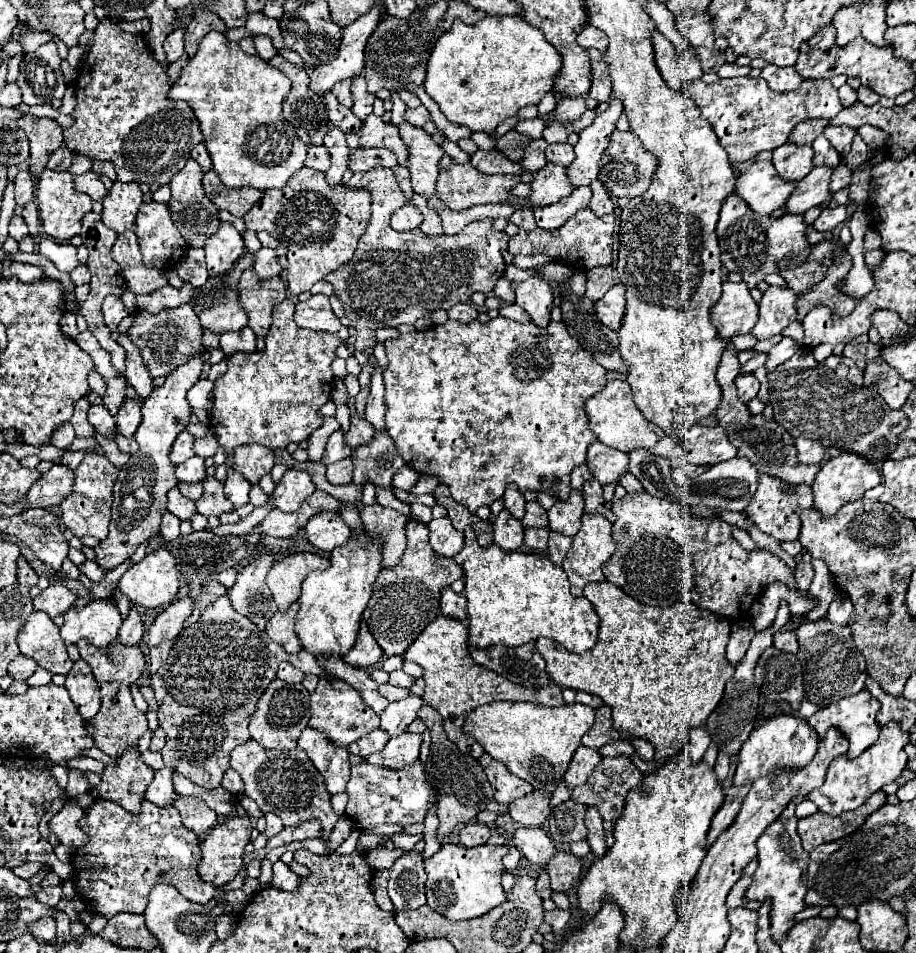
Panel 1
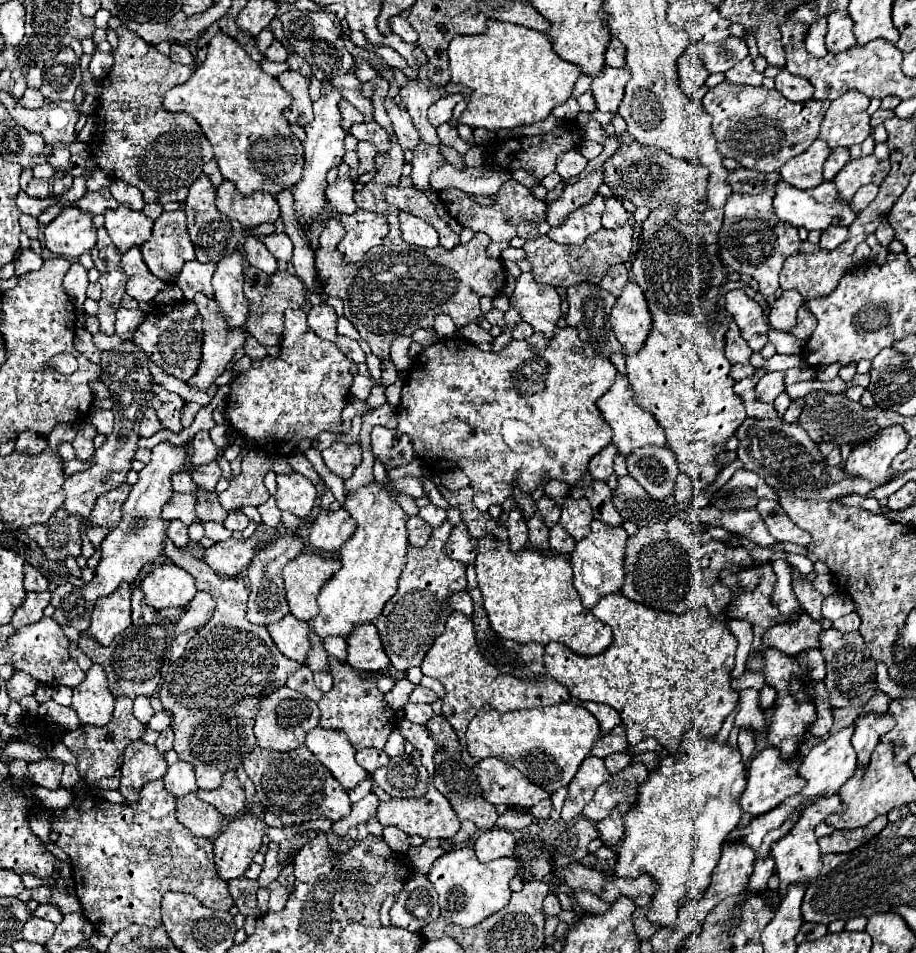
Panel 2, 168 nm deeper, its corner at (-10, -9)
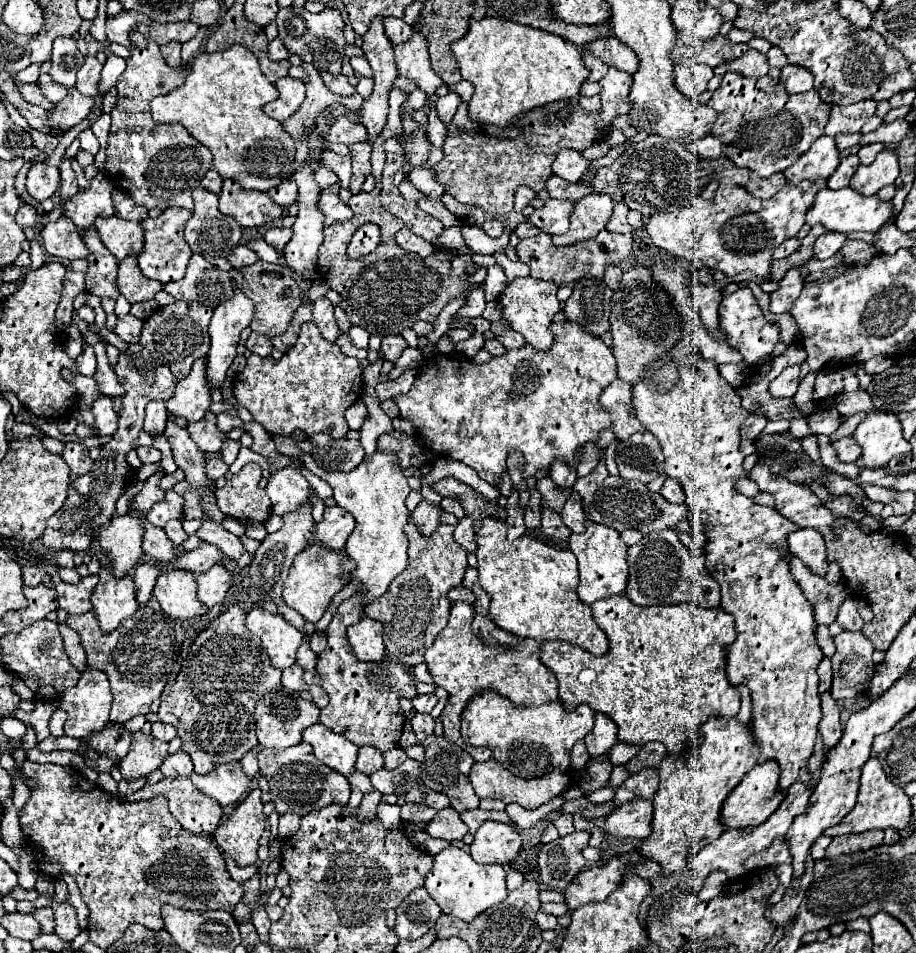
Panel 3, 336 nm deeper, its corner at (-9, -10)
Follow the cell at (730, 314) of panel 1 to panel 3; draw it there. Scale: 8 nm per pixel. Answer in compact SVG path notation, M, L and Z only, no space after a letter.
M739 288L733 294L723 296L719 304L719 330L723 330L729 348L737 350L743 356L745 364L755 364L759 360L767 360L779 342L779 326L775 322L769 322L759 308L751 288Z

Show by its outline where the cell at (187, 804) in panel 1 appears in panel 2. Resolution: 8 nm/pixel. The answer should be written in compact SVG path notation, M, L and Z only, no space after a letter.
M188 793L178 799L178 821L192 831L196 837L212 839L222 831L224 817L210 805L200 801L194 793Z

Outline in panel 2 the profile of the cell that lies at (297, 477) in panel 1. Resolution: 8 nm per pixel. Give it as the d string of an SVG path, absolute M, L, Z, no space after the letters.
M300 473L278 475L276 481L278 481L276 505L282 511L290 511L300 519L308 517L314 507L316 497L318 497L316 485L312 485L312 481Z

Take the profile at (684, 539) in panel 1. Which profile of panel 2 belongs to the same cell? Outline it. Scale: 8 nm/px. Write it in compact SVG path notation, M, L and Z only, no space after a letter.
M674 515L660 523L642 525L638 527L636 535L628 537L624 557L626 581L622 585L622 595L646 607L676 615L706 607L714 619L722 621L726 617L726 609L736 597L732 589L720 579L720 571L728 563L740 565L736 577L742 585L742 591L754 591L764 563L754 563L754 557L742 545L732 547L724 541L712 539L706 533L706 527L698 529L696 525Z

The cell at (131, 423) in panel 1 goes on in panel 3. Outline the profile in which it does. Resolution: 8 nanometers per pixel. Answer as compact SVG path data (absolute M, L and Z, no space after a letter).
M153 400L145 408L145 432L147 434L163 434L167 424L167 408L165 402Z

